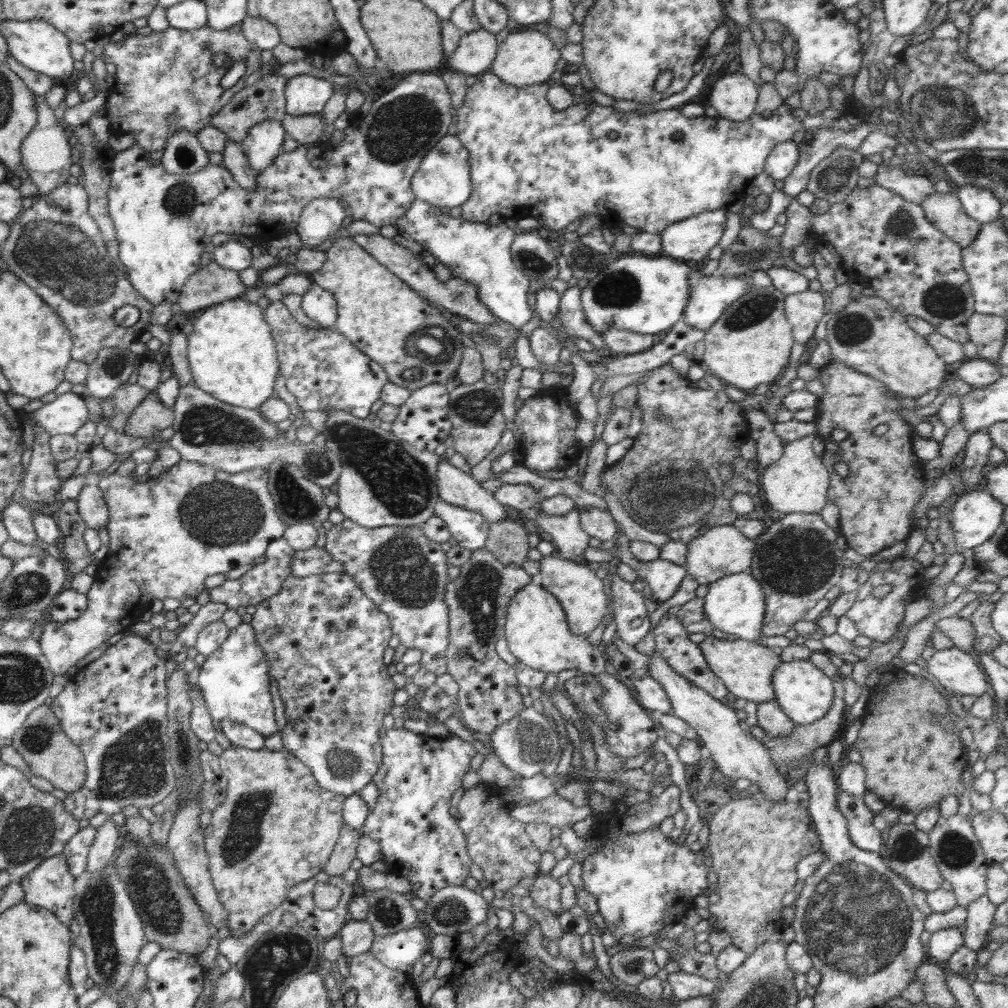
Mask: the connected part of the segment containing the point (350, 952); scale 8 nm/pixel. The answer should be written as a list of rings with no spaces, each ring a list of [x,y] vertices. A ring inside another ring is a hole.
[[[348,919],[344,923],[338,936],[342,941],[343,954],[347,958],[368,952],[373,945],[374,938],[376,938],[368,921],[354,919]]]

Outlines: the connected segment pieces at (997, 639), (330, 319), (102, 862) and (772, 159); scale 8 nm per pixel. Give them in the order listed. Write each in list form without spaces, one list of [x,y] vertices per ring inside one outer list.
[[[982,601],[968,618],[975,632],[973,648],[978,652],[984,652],[984,654],[990,654],[1003,641],[1002,637],[994,630],[991,621],[994,607],[995,602]]]
[[[316,283],[301,296],[302,311],[322,327],[333,327],[338,320],[338,307],[334,295]]]
[[[110,818],[97,828],[94,842],[89,850],[87,858],[88,872],[96,872],[106,868],[106,865],[113,860],[118,849],[119,826]]]
[[[792,139],[777,144],[767,156],[763,172],[772,179],[784,181],[796,168],[798,157],[798,147]]]

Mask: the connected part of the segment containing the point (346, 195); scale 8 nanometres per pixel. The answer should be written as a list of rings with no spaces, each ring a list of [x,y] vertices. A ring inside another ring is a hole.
[[[416,72],[410,73],[404,79],[400,80],[393,88],[384,91],[382,94],[377,96],[373,100],[372,107],[367,115],[358,116],[355,115],[351,119],[350,125],[344,129],[344,139],[336,146],[332,145],[332,148],[324,150],[319,156],[312,156],[310,158],[311,166],[304,166],[304,160],[302,160],[302,152],[305,146],[300,145],[295,150],[291,152],[280,151],[278,156],[274,157],[273,163],[264,168],[262,172],[259,172],[258,178],[256,178],[256,183],[258,183],[258,188],[252,192],[240,188],[232,174],[225,168],[223,163],[211,164],[208,163],[206,168],[200,168],[198,172],[192,172],[192,174],[186,174],[186,176],[176,176],[170,175],[166,170],[164,170],[163,165],[153,165],[149,161],[149,156],[147,152],[140,148],[138,145],[133,145],[125,150],[113,153],[113,158],[111,159],[111,182],[110,188],[108,190],[108,207],[109,214],[113,220],[113,224],[116,230],[116,238],[119,247],[119,258],[121,263],[126,267],[126,274],[130,277],[130,282],[133,287],[144,297],[153,307],[158,307],[158,304],[162,302],[168,302],[170,306],[176,311],[178,304],[178,297],[182,290],[183,284],[187,282],[191,274],[194,274],[198,269],[200,269],[200,258],[203,252],[205,252],[206,244],[211,242],[211,238],[220,233],[227,235],[240,235],[240,237],[248,237],[255,241],[274,241],[275,239],[280,239],[282,236],[286,236],[288,232],[294,232],[297,227],[297,222],[300,219],[302,210],[312,201],[313,199],[322,198],[332,198],[340,202],[342,207],[351,208],[354,215],[352,221],[365,220],[366,222],[373,223],[374,226],[382,227],[384,225],[395,225],[404,214],[406,210],[412,206],[412,202],[416,200],[412,192],[412,178],[414,177],[414,172],[418,171],[420,167],[421,160],[424,155],[443,137],[447,135],[448,128],[450,124],[453,123],[454,113],[451,108],[451,96],[449,93],[449,88],[446,86],[444,79],[434,73],[428,72]]]

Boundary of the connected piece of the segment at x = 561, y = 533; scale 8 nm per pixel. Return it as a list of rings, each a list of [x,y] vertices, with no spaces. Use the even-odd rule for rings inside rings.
[[[540,508],[533,524],[538,524],[546,534],[552,536],[552,543],[557,548],[556,554],[560,558],[574,561],[588,548],[591,536],[582,530],[579,509],[572,509],[567,515],[554,516],[551,514],[548,516]]]

